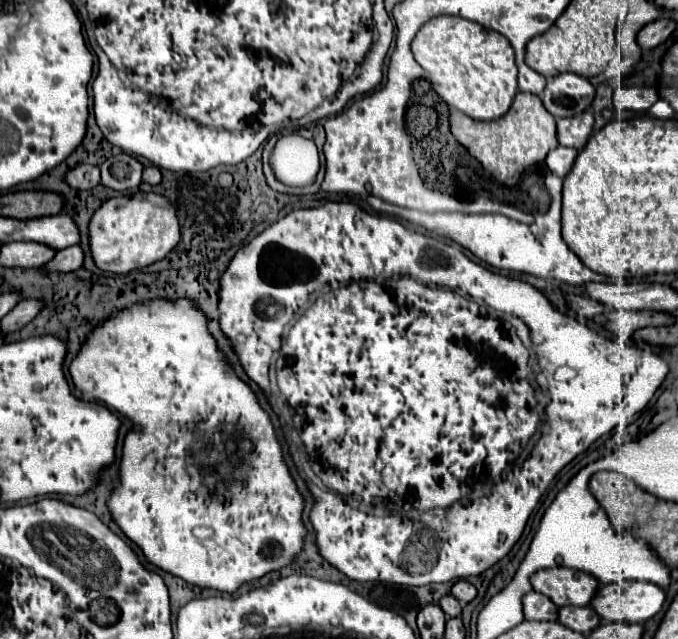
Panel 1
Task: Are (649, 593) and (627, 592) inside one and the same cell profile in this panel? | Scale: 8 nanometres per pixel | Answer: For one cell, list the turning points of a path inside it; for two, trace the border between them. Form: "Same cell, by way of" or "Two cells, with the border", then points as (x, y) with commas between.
Same cell, by way of (643, 601)

